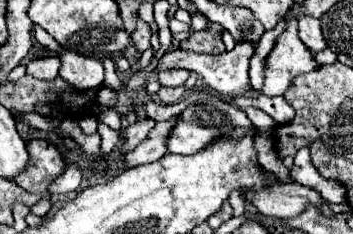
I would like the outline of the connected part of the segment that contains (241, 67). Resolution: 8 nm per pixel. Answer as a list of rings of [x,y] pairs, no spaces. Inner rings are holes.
[[[235,44],[235,48],[231,52],[223,52],[223,54],[199,54],[199,52],[189,52],[189,50],[169,50],[161,60],[157,70],[171,70],[171,68],[185,68],[185,70],[193,70],[199,76],[203,76],[207,80],[207,84],[219,92],[223,98],[235,98],[235,96],[251,96],[257,98],[259,92],[251,88],[249,84],[249,58],[253,56],[253,48],[249,48],[249,44]]]

